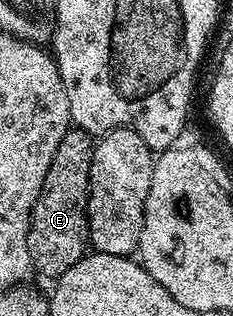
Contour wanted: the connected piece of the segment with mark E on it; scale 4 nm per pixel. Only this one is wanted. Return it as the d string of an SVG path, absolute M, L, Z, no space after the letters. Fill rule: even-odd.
M71 129L64 133L64 137L60 137L56 157L52 157L52 165L48 165L48 177L44 177L40 197L36 197L36 205L30 214L30 266L49 281L57 281L88 251L90 230L86 202L90 192L90 166L95 142L95 136L81 129Z

